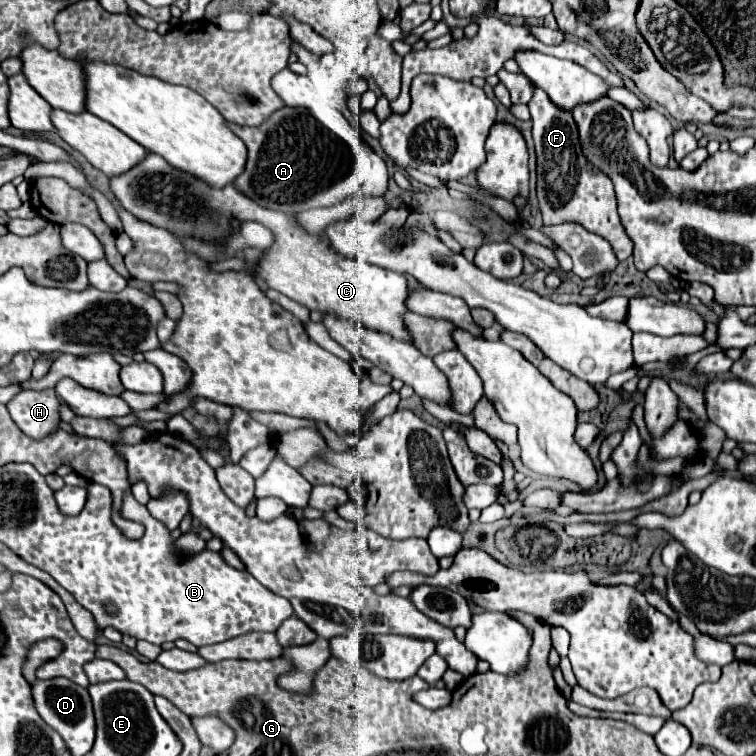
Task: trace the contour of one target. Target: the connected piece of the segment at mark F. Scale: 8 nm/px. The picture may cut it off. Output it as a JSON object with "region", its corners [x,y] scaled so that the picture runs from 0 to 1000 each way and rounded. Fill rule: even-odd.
{"region":[[[709,116],[706,130],[698,140],[706,161],[704,177],[709,190],[709,259],[720,296],[765,294],[775,304],[802,315],[820,347],[828,344],[831,339],[836,339],[839,323],[833,312],[828,312],[828,302],[823,302],[815,278],[817,267],[812,259],[812,243],[799,228],[791,228],[791,222],[775,214],[775,204],[765,190],[765,167],[759,164],[757,148],[735,143],[733,135],[714,116]]]}

